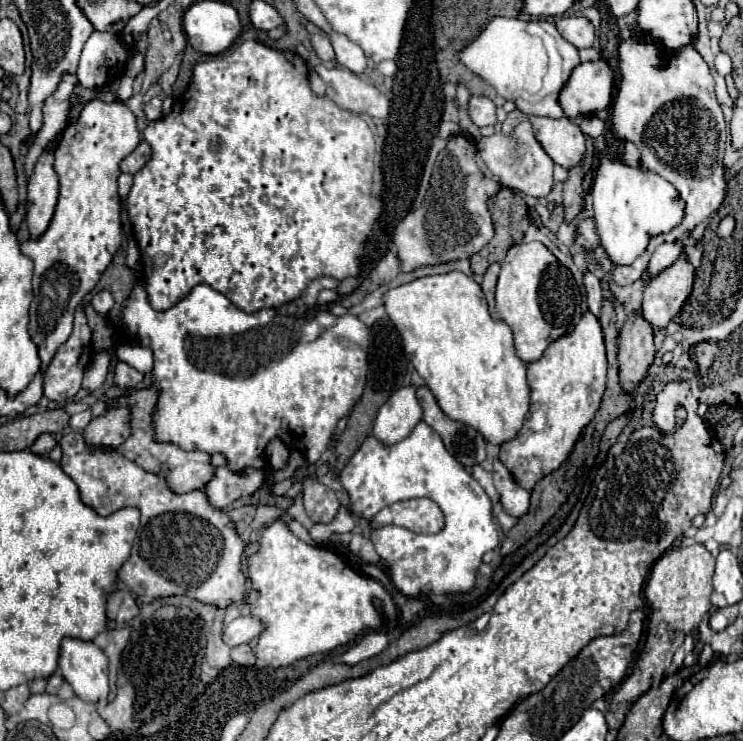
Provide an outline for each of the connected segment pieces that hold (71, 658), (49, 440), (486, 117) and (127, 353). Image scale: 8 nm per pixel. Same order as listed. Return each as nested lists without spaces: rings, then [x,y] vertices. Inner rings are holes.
[[[64,638],[60,670],[78,698],[98,702],[102,696],[108,696],[108,660],[94,642]]]
[[[42,434],[32,446],[30,446],[30,452],[38,454],[38,456],[48,456],[48,452],[52,452],[52,448],[56,446],[56,440],[52,434]]]
[[[472,96],[468,102],[468,114],[476,126],[494,126],[496,124],[496,106],[490,98]]]
[[[122,344],[116,348],[116,358],[120,362],[126,362],[130,366],[134,366],[138,372],[148,374],[152,370],[154,358],[152,352],[140,344]]]

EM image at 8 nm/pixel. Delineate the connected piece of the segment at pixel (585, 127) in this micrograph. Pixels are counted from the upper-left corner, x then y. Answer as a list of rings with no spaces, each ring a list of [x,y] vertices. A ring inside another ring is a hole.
[[[582,116],[578,118],[578,126],[590,138],[598,138],[604,132],[604,120],[600,120],[598,116]]]

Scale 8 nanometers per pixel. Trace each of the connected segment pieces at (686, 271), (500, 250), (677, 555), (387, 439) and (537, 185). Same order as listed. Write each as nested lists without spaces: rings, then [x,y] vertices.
[[[680,256],[670,268],[662,270],[644,290],[642,316],[654,330],[664,330],[680,312],[692,292],[694,266]]]
[[[500,188],[488,200],[488,210],[494,222],[494,238],[470,258],[474,274],[484,274],[492,262],[502,262],[508,248],[516,244],[528,228],[526,204],[510,188]]]
[[[694,544],[680,550],[668,550],[652,566],[644,594],[648,600],[648,636],[646,648],[676,648],[682,646],[684,638],[700,624],[706,612],[710,612],[712,596],[712,574],[714,556],[702,546]]]
[[[404,386],[378,410],[372,434],[384,444],[396,444],[406,438],[420,420],[422,408],[416,400],[416,386]]]
[[[530,122],[518,124],[512,134],[492,134],[488,138],[482,138],[478,142],[478,152],[484,160],[484,164],[488,166],[488,170],[500,180],[502,186],[518,188],[524,194],[534,196],[534,198],[544,198],[550,194],[550,190],[554,186],[554,178],[552,178],[554,162],[538,144],[538,140],[530,128]]]

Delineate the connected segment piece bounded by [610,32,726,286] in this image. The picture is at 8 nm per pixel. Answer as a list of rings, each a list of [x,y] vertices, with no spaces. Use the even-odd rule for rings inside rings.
[[[632,32],[620,42],[618,52],[622,82],[618,90],[620,96],[614,102],[614,132],[622,140],[632,140],[642,152],[640,164],[666,178],[686,202],[686,218],[680,226],[664,236],[652,238],[648,248],[636,258],[634,264],[614,264],[610,280],[618,286],[630,286],[642,276],[658,244],[674,242],[678,236],[694,230],[694,226],[698,226],[722,204],[726,188],[722,166],[726,124],[722,118],[722,108],[716,102],[710,68],[694,46],[686,46],[678,56],[664,62],[656,42],[652,42],[648,36]]]

